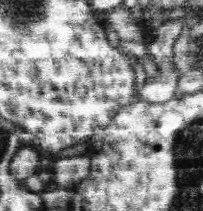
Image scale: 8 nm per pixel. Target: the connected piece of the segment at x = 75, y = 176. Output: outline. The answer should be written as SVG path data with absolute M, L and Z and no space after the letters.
M88 154L56 158L51 173L57 188L74 190L75 186L89 175L90 157Z

